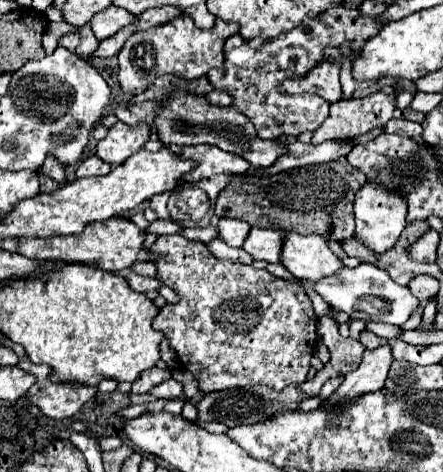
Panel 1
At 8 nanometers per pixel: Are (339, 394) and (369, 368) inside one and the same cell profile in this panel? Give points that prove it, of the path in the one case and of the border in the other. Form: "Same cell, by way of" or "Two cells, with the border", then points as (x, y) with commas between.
Same cell, by way of (363, 372)

